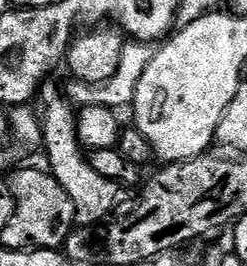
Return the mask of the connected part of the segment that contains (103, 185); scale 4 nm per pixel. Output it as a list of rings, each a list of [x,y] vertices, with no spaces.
[[[44,83],[37,96],[38,103],[43,103],[41,123],[43,125],[42,147],[47,148],[47,164],[51,175],[65,186],[65,194],[73,198],[75,207],[75,222],[79,226],[94,226],[106,221],[127,200],[128,189],[122,184],[113,182],[109,178],[101,178],[97,170],[93,170],[88,153],[79,144],[75,133],[76,109],[62,91],[59,92],[51,85]]]

